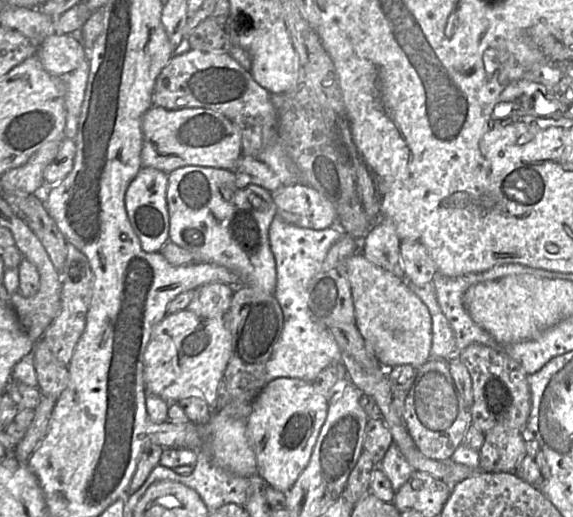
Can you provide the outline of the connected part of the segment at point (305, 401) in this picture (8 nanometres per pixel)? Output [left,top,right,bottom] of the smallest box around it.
[247,379,328,493]

